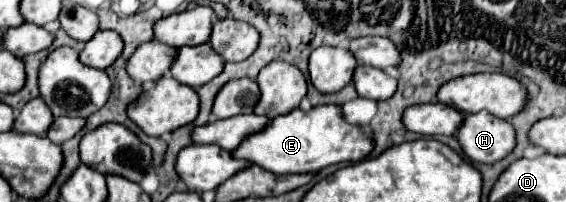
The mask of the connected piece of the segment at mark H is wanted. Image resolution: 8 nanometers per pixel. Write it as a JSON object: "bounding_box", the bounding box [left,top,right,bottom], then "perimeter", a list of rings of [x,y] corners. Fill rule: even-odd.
{"bounding_box":[456,112,514,162],"perimeter":[[[488,112],[468,114],[456,130],[456,138],[460,142],[462,152],[472,162],[498,162],[508,152],[512,152],[514,128],[508,120],[500,120]]]}

